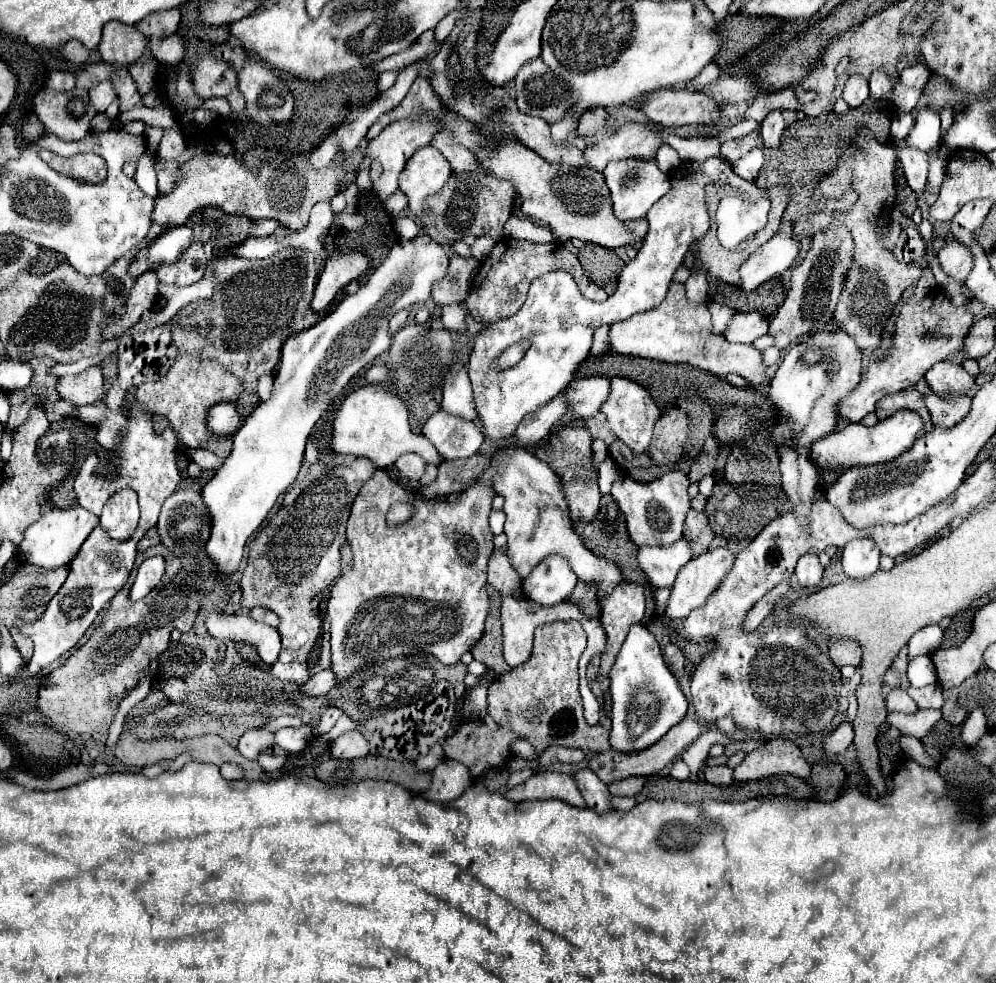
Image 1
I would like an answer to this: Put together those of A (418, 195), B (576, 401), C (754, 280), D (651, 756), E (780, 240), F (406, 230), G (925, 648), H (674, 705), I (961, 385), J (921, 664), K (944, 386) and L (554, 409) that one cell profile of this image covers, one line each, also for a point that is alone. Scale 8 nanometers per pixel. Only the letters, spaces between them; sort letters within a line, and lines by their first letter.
A
B
C E
D
F
G
H
I K
J
L

